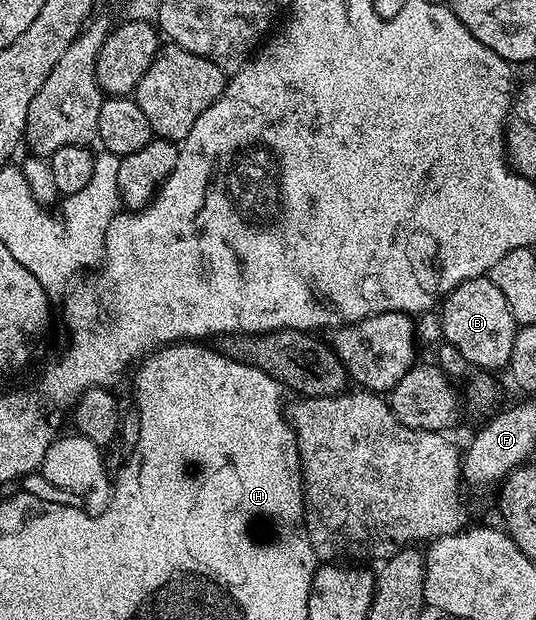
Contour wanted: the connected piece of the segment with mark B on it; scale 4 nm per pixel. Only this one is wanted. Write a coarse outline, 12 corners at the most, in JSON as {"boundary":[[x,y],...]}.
{"boundary":[[488,275],[441,301],[444,343],[504,369],[519,326]]}

